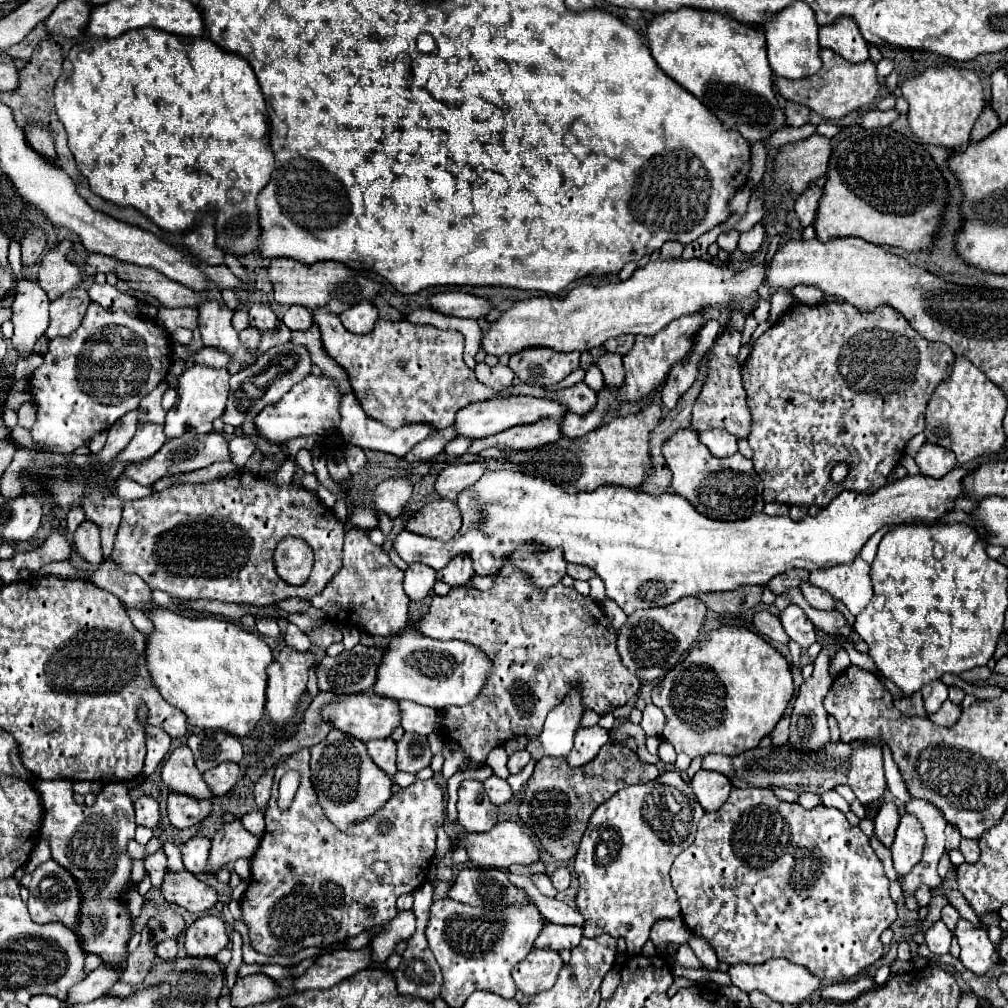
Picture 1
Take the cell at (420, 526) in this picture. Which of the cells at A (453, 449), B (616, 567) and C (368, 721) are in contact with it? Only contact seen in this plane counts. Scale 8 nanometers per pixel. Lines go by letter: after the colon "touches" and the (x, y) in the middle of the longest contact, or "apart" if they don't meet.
A: apart
B: touches (438, 539)
C: apart

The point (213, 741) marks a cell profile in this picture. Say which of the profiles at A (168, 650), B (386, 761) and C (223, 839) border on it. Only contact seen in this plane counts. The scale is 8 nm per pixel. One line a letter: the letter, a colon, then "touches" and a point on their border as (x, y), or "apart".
A: touches (222, 731)
B: apart
C: apart

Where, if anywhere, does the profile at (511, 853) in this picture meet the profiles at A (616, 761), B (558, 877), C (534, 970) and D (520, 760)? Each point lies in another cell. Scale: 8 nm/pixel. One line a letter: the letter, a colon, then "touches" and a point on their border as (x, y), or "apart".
A: touches (530, 836)
B: apart
C: apart
D: apart

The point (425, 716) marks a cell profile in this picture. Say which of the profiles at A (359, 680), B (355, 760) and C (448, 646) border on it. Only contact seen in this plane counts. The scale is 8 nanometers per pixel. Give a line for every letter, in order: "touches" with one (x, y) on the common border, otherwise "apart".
A: apart
B: apart
C: touches (418, 703)

